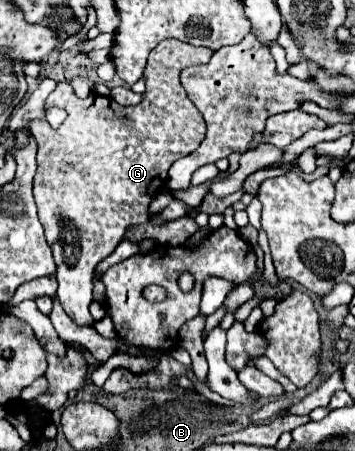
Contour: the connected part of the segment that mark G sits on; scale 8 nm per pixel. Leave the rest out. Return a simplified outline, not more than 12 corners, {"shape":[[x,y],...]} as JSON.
{"shape":[[165,39],[139,105],[59,83],[33,123],[57,297],[95,323],[91,277],[205,139],[181,89],[205,47]]}

